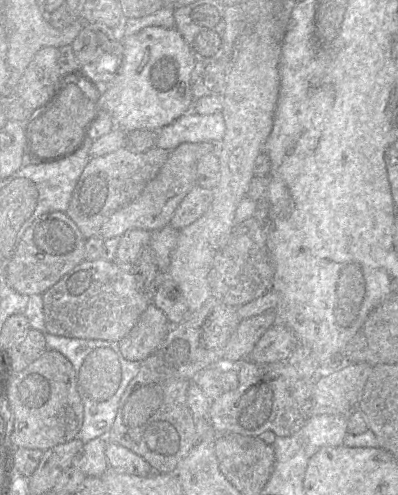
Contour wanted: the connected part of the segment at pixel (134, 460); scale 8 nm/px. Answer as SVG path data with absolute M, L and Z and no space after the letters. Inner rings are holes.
M108 441L105 455L109 467L120 472L137 476L147 476L154 472L146 460L120 444Z

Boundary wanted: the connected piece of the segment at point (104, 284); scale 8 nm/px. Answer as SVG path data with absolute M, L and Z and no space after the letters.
M102 258L83 260L43 293L47 331L69 338L119 342L133 329L150 303L138 290L131 268Z

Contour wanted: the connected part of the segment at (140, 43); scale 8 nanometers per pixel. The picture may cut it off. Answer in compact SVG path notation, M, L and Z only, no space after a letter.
M147 26L135 34L132 34L127 37L123 37L121 39L121 43L123 46L123 53L122 53L121 64L120 64L120 67L119 67L119 70L116 76L110 82L110 84L100 84L101 96L100 96L100 102L99 102L99 109L105 110L110 115L113 121L114 127L117 127L126 133L130 133L138 129L159 131L162 127L169 125L174 120L176 120L178 117L186 113L191 103L193 102L194 98L191 94L189 80L190 80L191 71L196 61L193 58L189 47L187 46L182 36L179 34L179 32L175 28Z

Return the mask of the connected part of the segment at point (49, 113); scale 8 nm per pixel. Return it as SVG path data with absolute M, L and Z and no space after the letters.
M79 74L66 75L63 83L66 86L58 93L50 108L39 117L29 130L29 140L32 151L41 157L58 157L75 152L82 140L85 127L98 111L96 103L87 92L74 83L83 79Z

